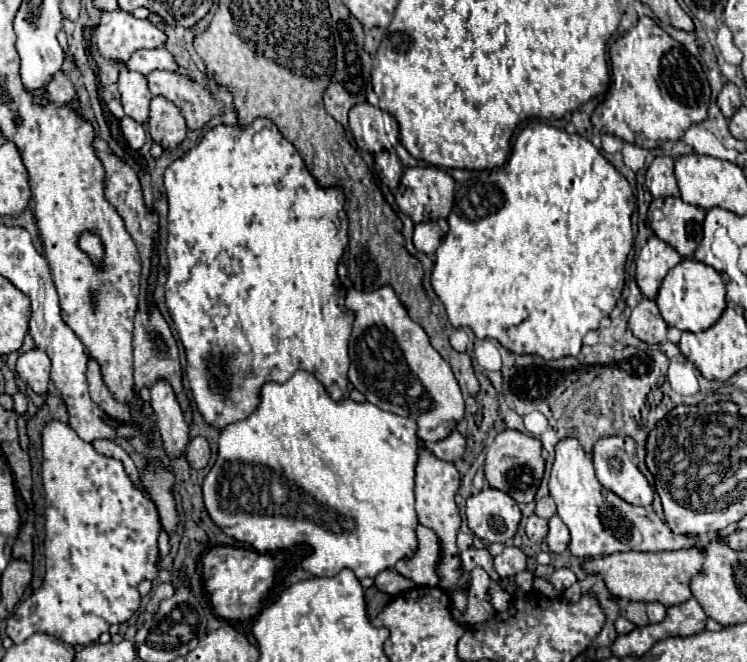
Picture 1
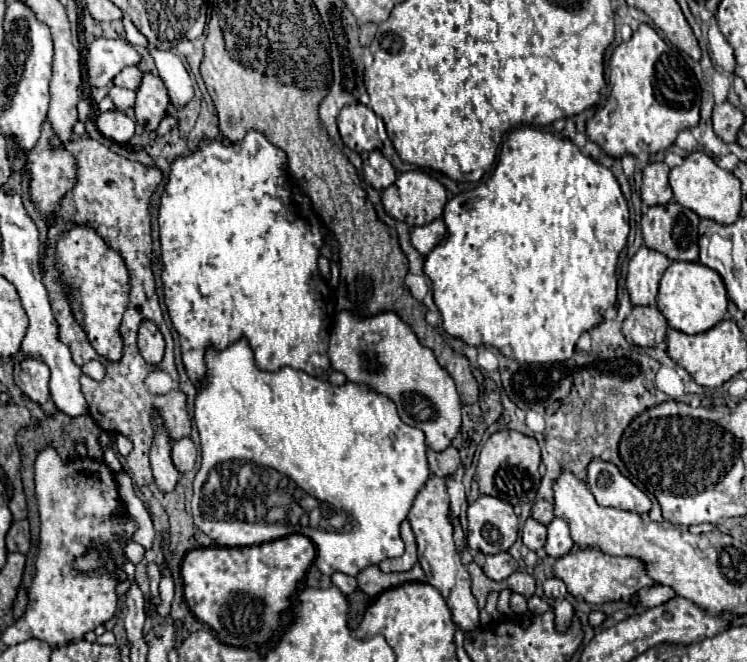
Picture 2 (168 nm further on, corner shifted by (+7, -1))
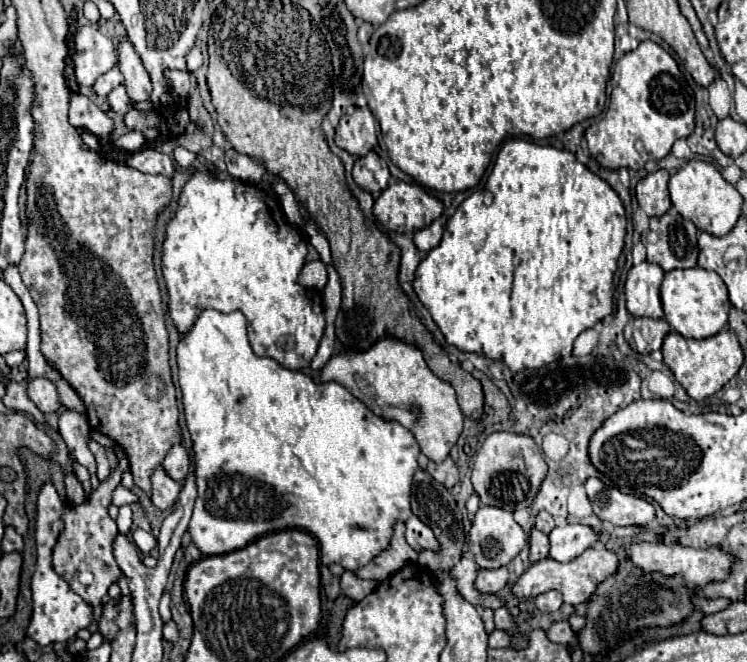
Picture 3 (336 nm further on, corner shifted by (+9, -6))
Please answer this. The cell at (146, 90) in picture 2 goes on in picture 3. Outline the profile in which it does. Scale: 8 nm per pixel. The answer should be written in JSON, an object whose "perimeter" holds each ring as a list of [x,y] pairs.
{"perimeter":[[[119,37],[119,43],[117,43],[117,67],[119,71],[123,73],[125,81],[125,89],[127,89],[127,95],[133,103],[137,101],[145,101],[145,97],[149,97],[149,89],[151,89],[151,81],[149,81],[149,73],[145,73],[145,67],[141,65],[141,59],[137,57],[133,45],[125,39],[125,37]]]}

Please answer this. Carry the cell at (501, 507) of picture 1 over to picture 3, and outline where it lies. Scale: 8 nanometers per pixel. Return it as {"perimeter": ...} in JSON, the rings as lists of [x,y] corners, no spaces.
{"perimeter":[[[485,505],[479,507],[473,519],[471,535],[469,535],[469,551],[473,553],[481,569],[499,569],[509,565],[517,557],[517,553],[523,549],[525,543],[527,543],[527,537],[523,529],[515,523],[513,513],[499,507],[485,507]]]}

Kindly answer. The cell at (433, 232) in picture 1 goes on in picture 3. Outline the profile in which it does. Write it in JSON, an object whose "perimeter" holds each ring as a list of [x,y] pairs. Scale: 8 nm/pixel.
{"perimeter":[[[443,219],[433,221],[433,223],[431,223],[429,227],[425,227],[425,229],[419,229],[419,231],[415,233],[415,245],[417,245],[417,249],[427,253],[429,249],[437,247],[439,241],[441,241],[441,237],[443,237],[443,231],[445,231],[445,221],[443,221]]]}

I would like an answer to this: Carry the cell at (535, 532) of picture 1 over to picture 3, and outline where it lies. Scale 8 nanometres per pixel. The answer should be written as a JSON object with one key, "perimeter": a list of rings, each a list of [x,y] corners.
{"perimeter":[[[537,529],[531,531],[529,535],[529,549],[531,549],[531,563],[539,561],[539,559],[545,559],[549,555],[549,537]]]}

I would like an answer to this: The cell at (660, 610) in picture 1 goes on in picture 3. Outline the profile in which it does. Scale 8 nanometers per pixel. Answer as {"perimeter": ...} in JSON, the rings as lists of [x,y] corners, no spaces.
{"perimeter":[[[693,597],[693,603],[695,603],[695,609],[711,615],[711,613],[719,613],[723,611],[725,607],[731,605],[729,599],[705,599],[705,597]]]}

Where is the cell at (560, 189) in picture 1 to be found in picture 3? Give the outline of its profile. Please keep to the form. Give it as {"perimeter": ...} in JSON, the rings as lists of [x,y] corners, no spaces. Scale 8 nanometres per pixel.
{"perimeter":[[[511,139],[499,149],[495,165],[487,177],[483,191],[475,191],[459,205],[459,209],[445,227],[441,243],[435,249],[431,249],[427,257],[419,263],[415,271],[413,287],[419,301],[427,307],[427,311],[431,313],[433,321],[437,323],[449,345],[455,345],[459,351],[469,351],[489,359],[503,361],[511,371],[543,367],[561,357],[569,357],[577,335],[585,329],[591,329],[595,323],[599,323],[603,317],[607,317],[613,311],[613,275],[617,271],[617,259],[625,245],[625,227],[627,227],[627,217],[619,195],[601,177],[597,177],[585,165],[581,165],[571,151],[555,149],[551,145],[537,145],[525,139]]]}

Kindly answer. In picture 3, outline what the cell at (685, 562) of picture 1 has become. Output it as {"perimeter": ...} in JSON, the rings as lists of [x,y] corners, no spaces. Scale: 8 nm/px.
{"perimeter":[[[589,547],[585,549],[579,557],[575,557],[573,561],[569,563],[559,563],[551,557],[547,559],[541,559],[537,563],[533,563],[517,581],[515,585],[511,587],[511,593],[517,597],[517,599],[533,599],[549,589],[555,589],[563,595],[565,603],[571,603],[571,605],[579,605],[579,603],[585,603],[597,589],[597,585],[611,573],[617,571],[617,555],[607,551],[605,547]]]}

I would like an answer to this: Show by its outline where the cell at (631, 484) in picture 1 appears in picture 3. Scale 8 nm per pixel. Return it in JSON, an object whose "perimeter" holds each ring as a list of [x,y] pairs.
{"perimeter":[[[595,477],[585,483],[585,489],[593,505],[593,513],[601,521],[609,521],[613,525],[623,527],[647,527],[655,519],[655,509],[651,503],[633,495],[625,495],[615,487],[607,487]]]}

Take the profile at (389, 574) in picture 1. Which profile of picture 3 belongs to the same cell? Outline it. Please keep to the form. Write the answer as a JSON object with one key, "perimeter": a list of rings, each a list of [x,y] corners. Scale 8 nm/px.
{"perimeter":[[[345,571],[341,575],[341,581],[339,581],[339,589],[345,597],[353,599],[353,601],[361,601],[363,597],[367,597],[373,589],[377,587],[377,581],[365,581],[365,579],[359,579],[359,577],[353,577],[353,571]]]}

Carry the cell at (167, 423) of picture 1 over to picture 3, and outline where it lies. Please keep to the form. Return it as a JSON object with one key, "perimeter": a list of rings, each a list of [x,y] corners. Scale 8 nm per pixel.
{"perimeter":[[[157,467],[153,477],[153,489],[151,489],[151,501],[157,509],[165,511],[165,509],[171,509],[179,497],[179,491],[181,491],[181,485],[177,481],[173,481],[165,471],[163,467]]]}

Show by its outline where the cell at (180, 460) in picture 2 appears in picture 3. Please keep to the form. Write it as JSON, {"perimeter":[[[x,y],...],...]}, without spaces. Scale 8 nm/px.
{"perimeter":[[[175,445],[167,453],[167,457],[163,461],[163,469],[171,479],[175,479],[177,483],[183,483],[187,473],[191,471],[191,459],[189,459],[187,449],[183,445]]]}

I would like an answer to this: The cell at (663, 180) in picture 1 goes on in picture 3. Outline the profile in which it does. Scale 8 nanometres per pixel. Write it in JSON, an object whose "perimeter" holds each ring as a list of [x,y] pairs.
{"perimeter":[[[659,169],[655,173],[649,173],[647,177],[643,177],[637,183],[635,195],[637,195],[639,207],[649,217],[661,217],[663,213],[669,211],[669,207],[671,207],[671,199],[669,199],[669,191],[667,191],[669,177],[671,177],[669,171]]]}

